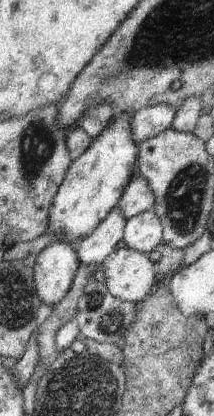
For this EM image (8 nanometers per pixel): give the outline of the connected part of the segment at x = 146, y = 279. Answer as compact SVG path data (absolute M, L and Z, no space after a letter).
M130 247L113 250L101 265L107 289L116 298L134 304L158 285L156 267L148 255Z

